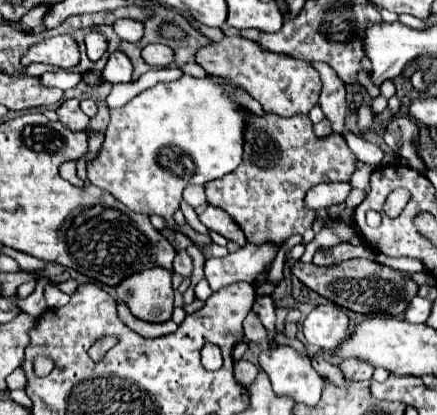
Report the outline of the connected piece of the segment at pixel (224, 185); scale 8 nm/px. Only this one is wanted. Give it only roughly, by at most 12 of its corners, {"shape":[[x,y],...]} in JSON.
{"shape":[[250,115],[242,165],[206,183],[252,245],[312,227],[318,183],[350,181],[342,135]]}

